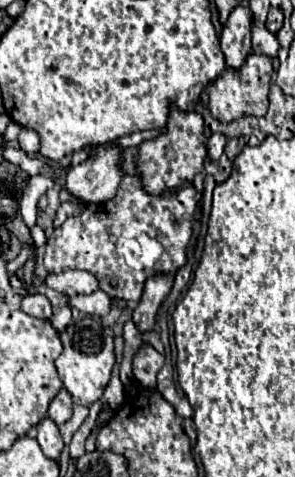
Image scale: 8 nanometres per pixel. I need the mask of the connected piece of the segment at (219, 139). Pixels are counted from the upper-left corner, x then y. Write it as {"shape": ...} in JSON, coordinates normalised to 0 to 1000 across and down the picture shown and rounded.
{"shape":[[[746,277],[739,281],[719,281],[705,289],[705,327],[712,327],[712,335],[739,335],[753,327],[759,302],[766,302],[766,285],[746,281]]]}

